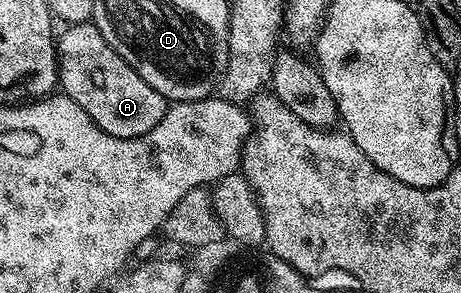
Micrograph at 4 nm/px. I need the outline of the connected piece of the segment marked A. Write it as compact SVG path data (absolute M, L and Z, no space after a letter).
M94 22L73 23L64 26L62 30L63 36L60 34L57 39L59 83L62 94L68 95L73 101L77 101L77 105L81 105L81 109L85 109L85 113L89 113L92 121L101 130L113 137L132 139L149 133L149 129L153 129L153 125L157 125L157 121L161 121L161 117L167 111L168 100L164 99L161 93L157 93L157 89L153 89L153 85L146 83L119 56L117 49L113 49L113 45L109 45L109 41L105 41L105 37L101 37L101 33L95 27Z

